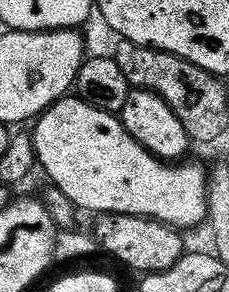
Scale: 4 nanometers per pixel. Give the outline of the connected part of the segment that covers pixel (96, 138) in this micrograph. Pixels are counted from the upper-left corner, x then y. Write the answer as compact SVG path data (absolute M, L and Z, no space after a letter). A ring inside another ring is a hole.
M79 97L57 99L40 112L36 128L30 131L36 150L36 162L52 178L51 183L75 204L91 213L145 215L177 229L196 227L205 222L208 213L208 177L205 168L189 161L161 161L143 147L120 123L113 112L91 107Z

